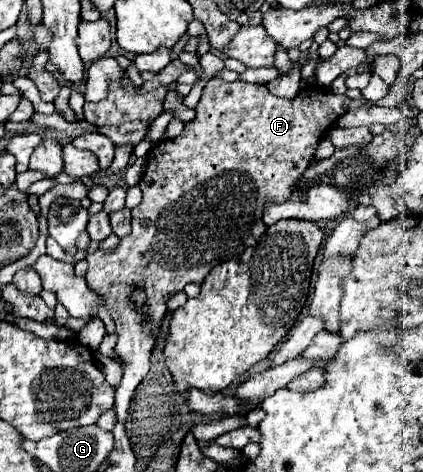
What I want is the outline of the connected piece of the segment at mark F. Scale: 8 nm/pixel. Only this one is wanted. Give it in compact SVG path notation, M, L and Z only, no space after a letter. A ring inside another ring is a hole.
M210 79L196 105L196 119L184 125L182 135L160 141L148 151L148 167L140 181L144 197L142 203L132 209L130 235L120 239L114 251L106 253L98 249L86 257L86 283L92 287L92 291L106 299L107 309L116 323L118 343L114 353L122 361L122 381L116 387L114 411L120 423L128 421L128 407L134 391L148 375L150 353L155 346L160 323L168 311L168 297L172 293L184 291L184 285L188 283L200 285L212 267L240 255L246 247L260 239L260 235L266 231L266 225L262 223L264 199L284 199L284 195L292 193L294 181L310 163L320 137L332 129L336 119L354 107L362 107L362 101L348 99L346 95L334 95L320 85L302 89L294 99L280 99L272 95L262 83L226 83L222 79ZM132 283L140 283L146 289L147 300L144 305L148 306L148 311L138 311L132 305Z

